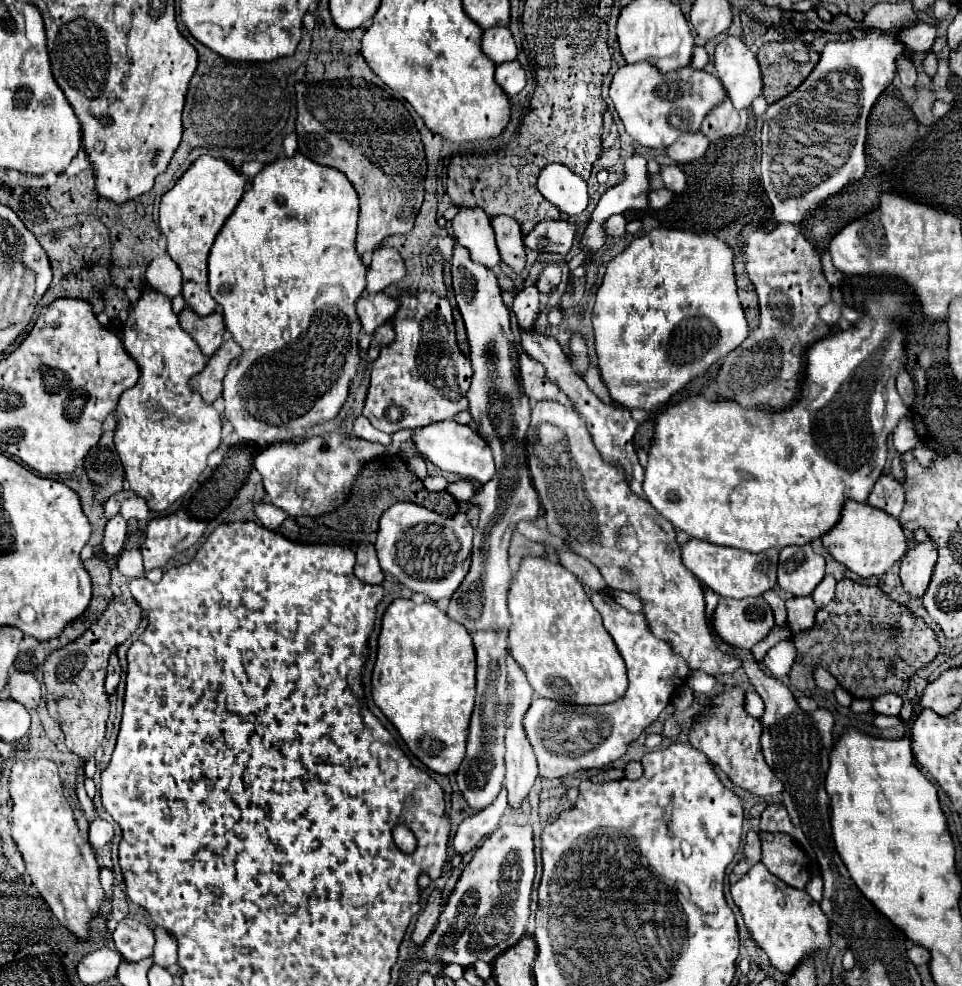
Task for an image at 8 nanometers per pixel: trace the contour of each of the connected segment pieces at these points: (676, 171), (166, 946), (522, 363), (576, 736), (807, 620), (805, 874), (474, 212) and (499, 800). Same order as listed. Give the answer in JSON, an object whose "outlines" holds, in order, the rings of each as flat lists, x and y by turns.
{"outlines":[[[661,166,661,176,665,186,673,192,683,192,687,188,687,176,677,166]],[[155,928,155,940,157,940,155,952,153,952,155,964,165,966,165,968,177,964,177,940,175,940,175,936,171,936,163,928]],[[529,356,519,358,519,376,523,384,523,392,529,396,531,404,539,400,557,400,559,386,551,380,547,380,543,364]],[[593,592,593,606,603,616,605,630,613,636,629,676,629,688,615,704,603,706,575,706,569,702,553,702,547,698,535,698,525,714,523,728,529,742,535,748,539,762,539,774,543,778,561,778,579,770,603,768,621,758,627,744,637,740,639,734,665,710,677,686,681,686,689,674,687,662,673,652,667,640,659,640,647,628,643,614,627,612,619,606,609,592]],[[793,596,785,602,785,608,787,608,787,624,793,634,813,626,817,606,811,596,801,596,801,598]],[[759,832,759,836,763,842,761,862,769,868,769,872,793,888,805,888,807,880,811,878,809,860,805,852,793,842,793,838,781,832]],[[459,208,451,224,457,242,469,250,471,260,487,268,495,268,499,264,501,258,497,250,495,232,481,208]],[[503,788,491,806,487,806,485,810,465,818,459,824,459,828,457,828,455,836,453,836,455,852,465,854,465,852,473,850,483,836,495,832,499,822,501,822,501,816,503,816,505,808,507,808,507,790]]]}

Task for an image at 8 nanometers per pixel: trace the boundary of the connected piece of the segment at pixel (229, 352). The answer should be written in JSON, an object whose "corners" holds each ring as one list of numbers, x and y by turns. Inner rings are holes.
{"corners":[[233,340,223,342,219,346,219,350,207,360,207,366,191,378,191,390,199,392,203,396,203,400,207,404,211,404,215,398,221,396,221,390,223,390,221,384,223,384,223,378,227,374,231,360,235,360,239,356,241,356,239,344,235,344]]}

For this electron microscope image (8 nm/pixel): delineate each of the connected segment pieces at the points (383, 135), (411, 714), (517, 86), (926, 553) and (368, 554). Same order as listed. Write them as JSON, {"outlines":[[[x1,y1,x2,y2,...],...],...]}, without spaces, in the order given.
{"outlines":[[[347,78,347,80,297,84,297,112,299,112,297,116,299,152,317,164,341,170,351,180,353,188,359,194,361,212,359,212,357,252,365,254,367,250,379,246,381,240,387,236,411,232,415,216,423,202,423,180,427,174,427,162,419,132,407,108,387,90,363,78]],[[397,598,383,616,379,634,377,662,373,670,373,702,399,730,409,750,433,772,453,774,465,756,465,740,469,734,469,718,475,698,475,650,463,624,453,622,435,604,415,604]],[[517,60,499,64,497,72,495,72,495,80,509,96,519,94,525,88,525,72]],[[929,538,925,542,915,542,911,550,905,552,901,560,901,582,903,588,913,596,923,596,933,568,937,564,937,548,935,542]],[[371,542,357,544,357,562,355,562,355,576,365,584,383,584,385,574,379,566,379,558,375,546]]]}

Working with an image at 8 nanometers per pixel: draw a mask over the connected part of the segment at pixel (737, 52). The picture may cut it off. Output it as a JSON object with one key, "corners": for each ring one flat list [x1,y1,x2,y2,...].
{"corners":[[725,38,715,50,717,76,737,110,749,108,763,94,763,76,755,54,739,40]]}

